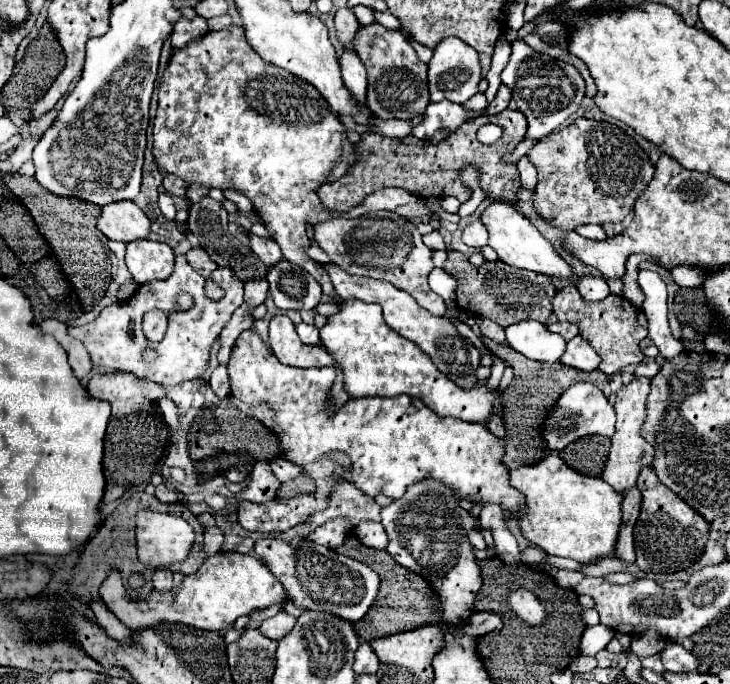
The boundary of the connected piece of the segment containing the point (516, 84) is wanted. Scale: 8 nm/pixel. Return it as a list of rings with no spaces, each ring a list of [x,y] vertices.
[[[517,40],[511,46],[513,46],[511,58],[505,70],[501,72],[501,82],[507,88],[511,88],[517,108],[525,114],[529,122],[525,140],[539,140],[545,134],[563,126],[563,122],[579,108],[585,96],[585,82],[573,66],[561,60],[549,58],[547,54],[539,54],[531,50],[529,46],[525,46],[523,40]]]

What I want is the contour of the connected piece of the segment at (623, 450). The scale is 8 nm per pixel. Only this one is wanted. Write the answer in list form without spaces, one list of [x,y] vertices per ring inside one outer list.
[[[633,378],[627,386],[623,386],[615,394],[615,412],[617,412],[617,432],[613,434],[613,446],[609,458],[605,462],[605,470],[601,478],[619,494],[625,494],[627,488],[635,486],[641,466],[649,466],[653,462],[653,446],[649,446],[641,438],[641,426],[645,422],[645,400],[649,396],[649,378]]]

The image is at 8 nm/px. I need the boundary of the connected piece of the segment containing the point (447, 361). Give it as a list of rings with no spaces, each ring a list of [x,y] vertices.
[[[335,264],[325,266],[331,280],[333,280],[333,288],[337,290],[337,296],[343,300],[363,300],[363,302],[377,302],[383,308],[383,318],[385,322],[403,338],[411,340],[413,344],[417,344],[431,360],[433,364],[445,374],[449,376],[449,380],[453,380],[457,386],[461,386],[463,390],[469,390],[473,386],[477,386],[477,368],[481,366],[481,350],[477,350],[471,340],[459,336],[457,328],[443,316],[433,316],[429,314],[425,308],[421,308],[415,298],[411,298],[407,292],[393,288],[389,282],[381,282],[381,280],[371,280],[365,276],[351,276],[345,270],[341,270]]]

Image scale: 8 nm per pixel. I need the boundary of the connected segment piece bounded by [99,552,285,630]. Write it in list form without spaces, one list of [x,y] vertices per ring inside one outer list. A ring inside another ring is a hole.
[[[225,552],[207,558],[195,574],[183,576],[175,594],[153,590],[145,600],[133,600],[123,588],[121,574],[111,570],[99,586],[99,596],[105,606],[131,630],[153,626],[157,622],[185,622],[187,626],[197,626],[201,630],[225,630],[239,616],[251,614],[255,608],[285,602],[281,582],[267,570],[267,566],[255,556],[239,552]]]

